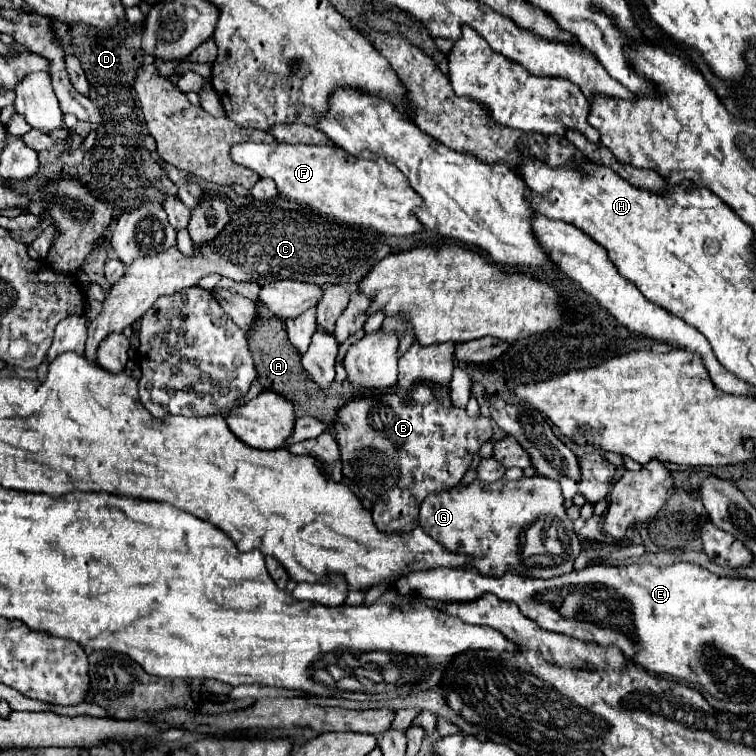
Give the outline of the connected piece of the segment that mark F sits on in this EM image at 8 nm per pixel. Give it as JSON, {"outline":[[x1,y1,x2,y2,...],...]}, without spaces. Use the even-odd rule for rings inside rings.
{"outline":[[238,143,232,147,232,159,256,171,260,177,274,179,280,195,306,203,326,217,362,229,374,229,382,235,406,237,422,231,422,223,414,217,414,207,424,203,422,197,412,191,398,167,378,155,368,155,368,151,354,157,338,147]]}

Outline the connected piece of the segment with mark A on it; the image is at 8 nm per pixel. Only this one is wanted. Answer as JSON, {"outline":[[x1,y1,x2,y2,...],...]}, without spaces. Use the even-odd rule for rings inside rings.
{"outline":[[258,301,258,307,260,307,258,323,254,325,254,331,250,331,250,335,248,335,248,347,250,347,250,353,252,353,254,363,256,363,258,381,264,387,282,395,284,399,292,401,296,417,304,417,304,415,316,417,328,427,328,431,332,431,334,423,338,419,338,409,342,409,344,405,348,405,354,399,354,391,350,391,350,385,346,381,344,383,332,383,332,387,328,387,326,391,314,387,314,381,306,375,306,371,300,363,298,351,294,351,294,347,290,345,290,341,286,337,284,321,270,315,270,311,266,311,266,307,262,307,260,301]]}

